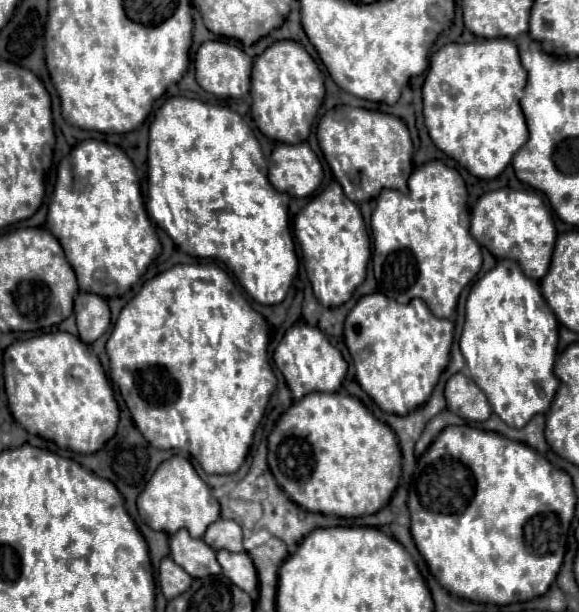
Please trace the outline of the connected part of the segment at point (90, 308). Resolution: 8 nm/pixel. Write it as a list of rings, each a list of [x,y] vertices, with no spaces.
[[[81,291],[75,297],[75,319],[77,319],[77,329],[79,329],[81,341],[93,343],[107,331],[107,327],[111,323],[109,305],[103,297]]]

